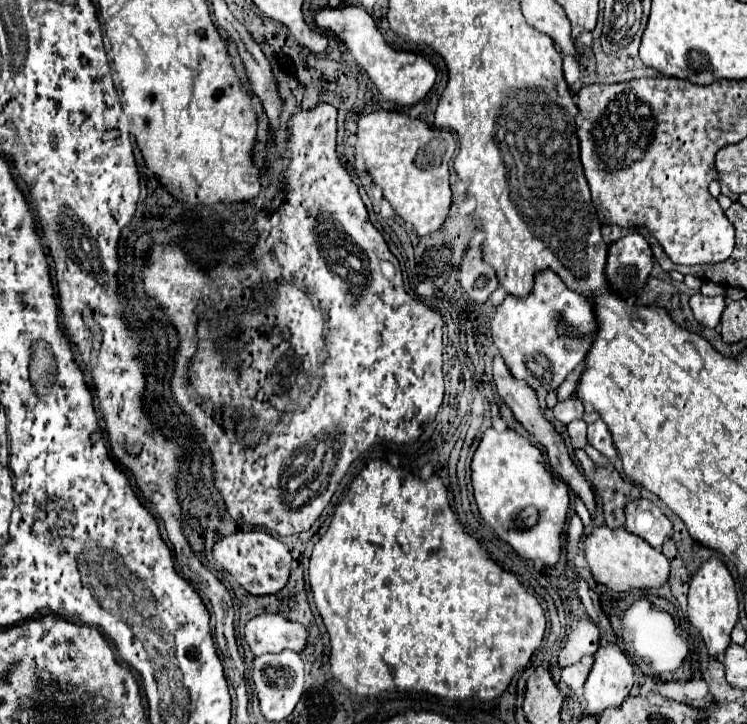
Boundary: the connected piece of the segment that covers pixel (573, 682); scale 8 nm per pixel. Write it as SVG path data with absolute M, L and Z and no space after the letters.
M584 657L578 663L564 667L562 669L562 681L572 689L572 691L580 691L582 685L586 683L588 675L590 675L590 667L594 663L594 657Z

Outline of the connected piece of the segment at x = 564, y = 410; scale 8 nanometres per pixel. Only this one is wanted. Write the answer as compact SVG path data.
M572 395L568 401L562 401L562 403L558 401L552 411L554 411L554 417L556 417L560 423L568 425L568 423L574 421L574 419L582 419L582 415L584 415L584 405Z

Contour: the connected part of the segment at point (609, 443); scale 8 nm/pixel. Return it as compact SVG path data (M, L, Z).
M602 419L588 425L588 443L608 459L616 457L616 447L614 447L612 435L610 435L610 431Z

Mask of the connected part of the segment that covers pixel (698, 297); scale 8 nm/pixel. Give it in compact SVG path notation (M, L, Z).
M696 293L690 297L690 307L694 313L694 319L704 327L716 327L720 323L722 311L724 311L724 297L706 297L702 293Z

